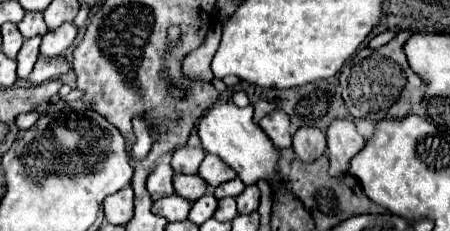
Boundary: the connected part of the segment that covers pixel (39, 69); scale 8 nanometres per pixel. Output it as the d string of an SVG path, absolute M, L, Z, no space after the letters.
M40 55L32 73L30 73L30 77L28 77L28 81L34 83L34 85L40 85L40 83L46 83L50 79L60 77L66 71L70 71L70 63L66 61L66 57L62 57L62 55L44 57L44 55Z

